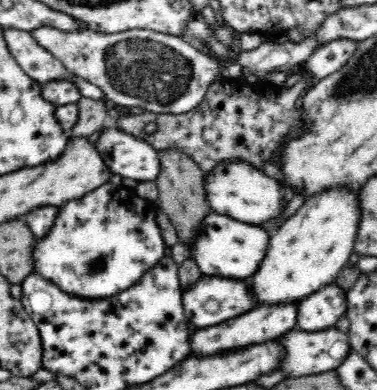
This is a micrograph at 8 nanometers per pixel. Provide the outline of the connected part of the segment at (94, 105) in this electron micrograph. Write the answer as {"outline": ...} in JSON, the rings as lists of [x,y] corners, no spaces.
{"outline":[[[83,96],[79,99],[78,104],[79,118],[69,136],[89,137],[103,127],[103,122],[107,117],[105,100]]]}

